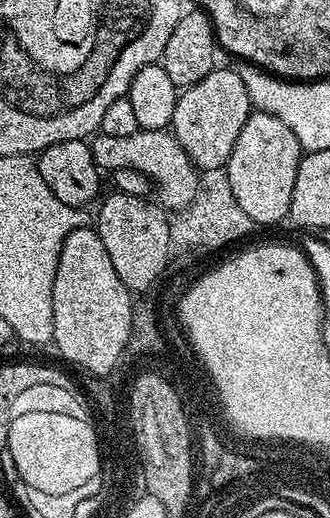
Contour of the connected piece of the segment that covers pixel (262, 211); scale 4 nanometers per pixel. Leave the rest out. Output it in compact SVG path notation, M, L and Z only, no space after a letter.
M263 112L249 114L242 132L238 132L238 144L234 144L226 173L232 192L240 198L240 206L248 210L257 227L272 226L288 218L290 196L294 196L294 176L298 176L301 157L298 136L294 136L282 120Z

